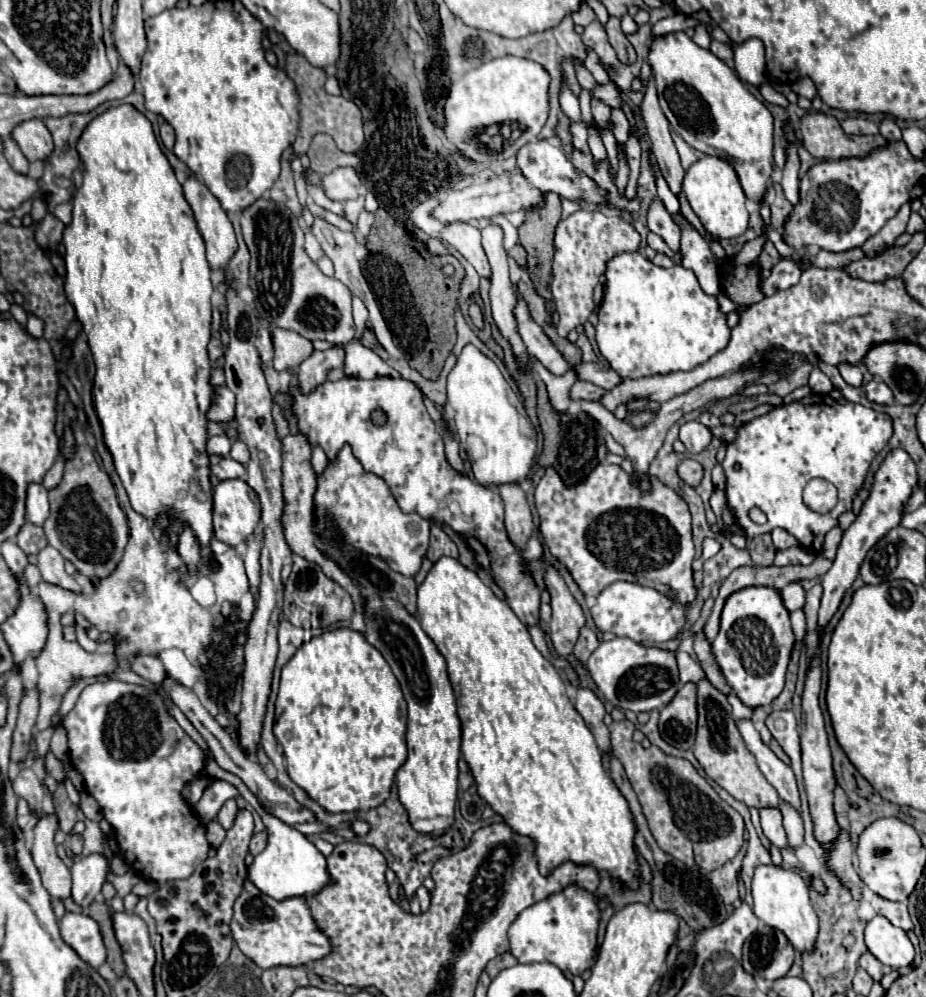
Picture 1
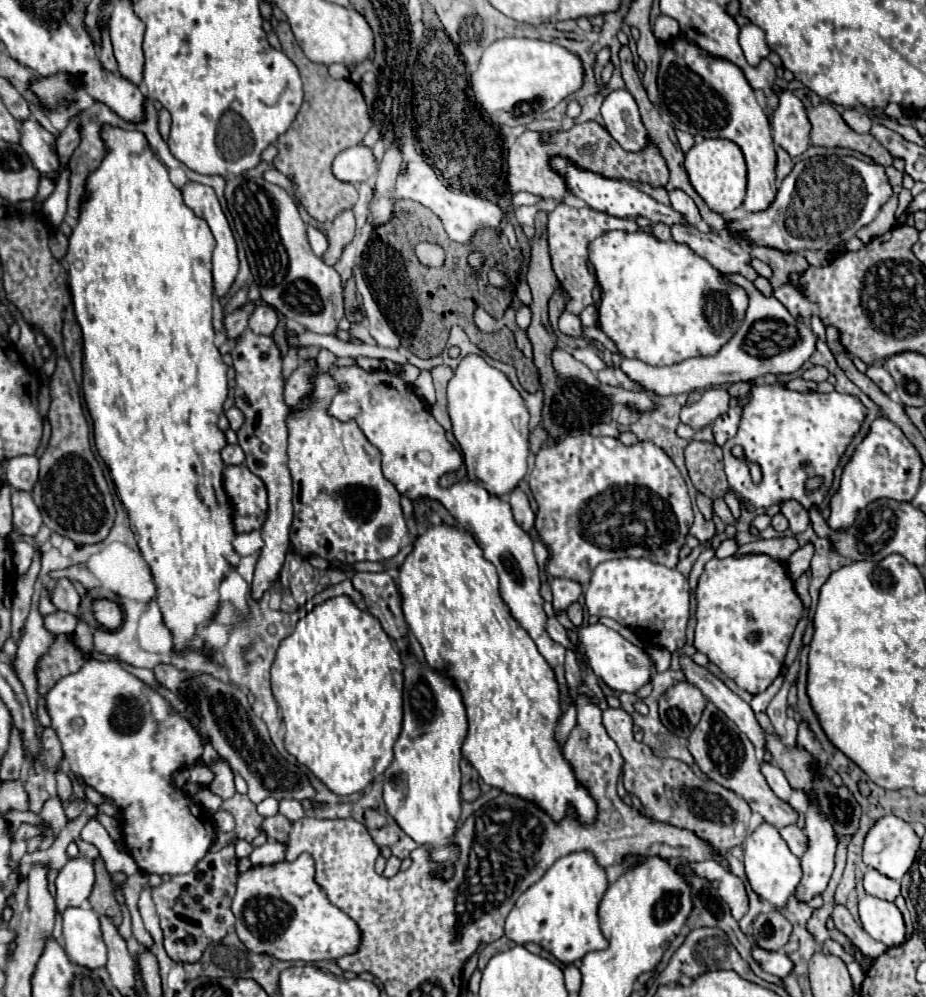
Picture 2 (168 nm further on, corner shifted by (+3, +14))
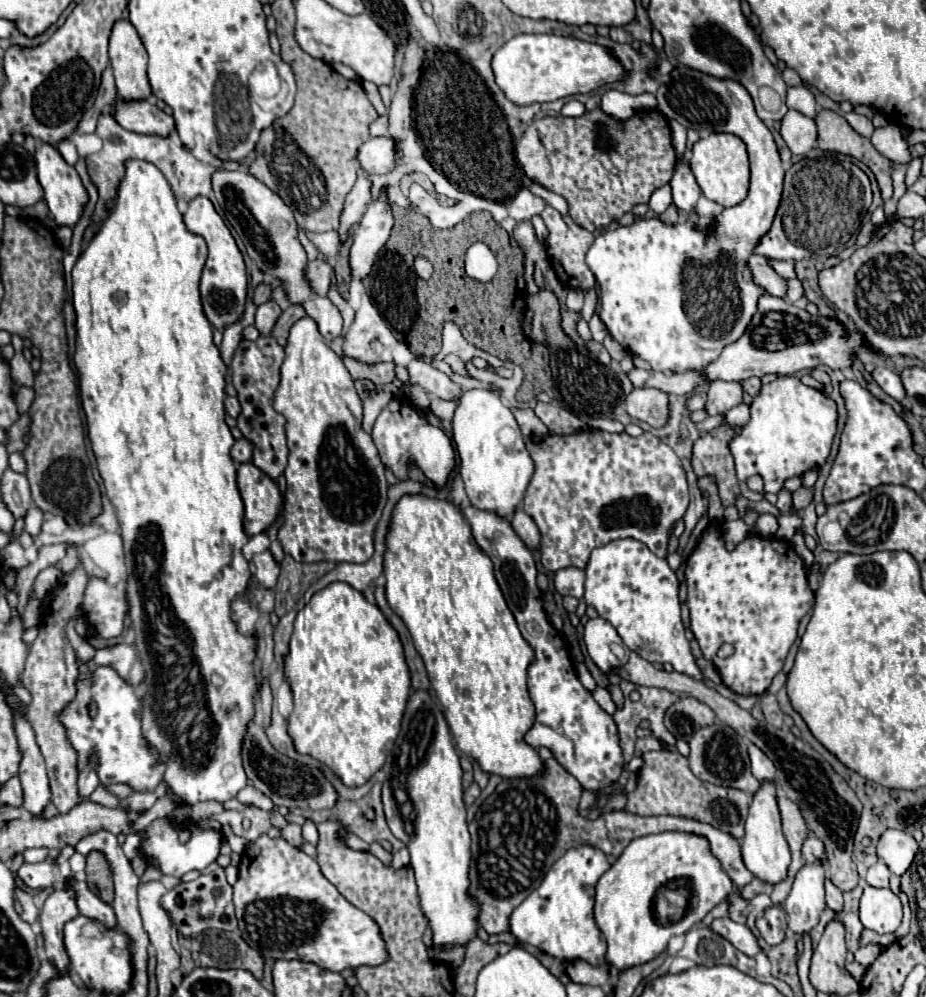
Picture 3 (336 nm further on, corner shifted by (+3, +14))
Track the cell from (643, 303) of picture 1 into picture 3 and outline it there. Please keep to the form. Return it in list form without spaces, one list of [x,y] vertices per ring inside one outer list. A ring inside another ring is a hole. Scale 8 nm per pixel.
[[[679,64],[671,72],[671,80],[663,96],[665,98],[657,102],[657,108],[669,120],[677,120],[685,128],[693,128],[701,134],[731,132],[747,144],[751,160],[749,194],[737,206],[725,208],[721,214],[717,214],[713,228],[707,230],[697,230],[689,220],[681,224],[665,224],[659,218],[637,218],[631,226],[619,226],[615,230],[609,230],[595,238],[593,246],[587,252],[587,266],[599,282],[599,316],[607,326],[609,334],[627,352],[649,362],[653,370],[685,372],[701,370],[713,360],[717,360],[727,344],[733,344],[743,336],[745,328],[749,326],[749,320],[757,312],[757,300],[765,294],[765,290],[753,282],[753,276],[749,272],[749,256],[761,242],[761,236],[765,236],[765,232],[769,232],[773,224],[773,216],[781,200],[785,172],[769,128],[755,114],[753,100],[739,82],[719,80]]]

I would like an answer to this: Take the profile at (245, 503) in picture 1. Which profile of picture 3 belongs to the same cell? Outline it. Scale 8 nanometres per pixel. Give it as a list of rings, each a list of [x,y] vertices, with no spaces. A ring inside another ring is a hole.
[[[245,462],[237,468],[237,484],[245,504],[243,526],[247,536],[265,532],[283,510],[283,496],[277,482],[253,462]]]

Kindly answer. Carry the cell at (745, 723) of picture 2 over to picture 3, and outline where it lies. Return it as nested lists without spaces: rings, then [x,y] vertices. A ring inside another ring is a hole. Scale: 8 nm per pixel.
[[[613,540],[591,552],[585,572],[585,602],[617,630],[629,650],[653,664],[669,662],[697,682],[703,680],[681,622],[679,582],[665,558],[655,556],[639,540]]]

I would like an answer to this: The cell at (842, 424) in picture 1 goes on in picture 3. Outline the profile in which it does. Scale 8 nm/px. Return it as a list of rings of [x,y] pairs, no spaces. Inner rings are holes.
[[[777,376],[775,382],[763,384],[761,394],[753,398],[751,420],[743,426],[741,434],[731,440],[741,494],[753,502],[763,500],[763,494],[747,488],[747,478],[755,474],[763,478],[765,492],[777,494],[787,478],[823,466],[831,452],[835,432],[837,406],[821,390],[805,386],[795,376]]]

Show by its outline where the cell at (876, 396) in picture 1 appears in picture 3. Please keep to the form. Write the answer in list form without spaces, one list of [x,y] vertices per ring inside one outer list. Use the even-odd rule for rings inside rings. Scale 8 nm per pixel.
[[[879,364],[879,366],[873,370],[873,378],[875,378],[875,382],[881,386],[881,390],[883,390],[887,396],[891,396],[893,400],[901,402],[901,400],[905,398],[905,388],[903,388],[901,378],[899,378],[897,372],[893,372],[893,370],[885,368],[883,364]]]

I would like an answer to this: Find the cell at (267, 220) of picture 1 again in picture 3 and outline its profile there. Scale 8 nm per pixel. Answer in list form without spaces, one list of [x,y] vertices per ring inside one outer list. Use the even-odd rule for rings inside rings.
[[[229,170],[213,172],[213,194],[219,206],[223,208],[225,218],[235,228],[239,238],[245,242],[245,250],[251,256],[251,260],[265,274],[283,280],[289,300],[293,304],[303,304],[305,312],[317,322],[319,332],[327,342],[341,336],[343,318],[339,310],[331,304],[329,298],[313,294],[309,282],[303,276],[303,270],[307,266],[307,254],[297,240],[297,222],[289,206],[249,172],[229,172]]]

